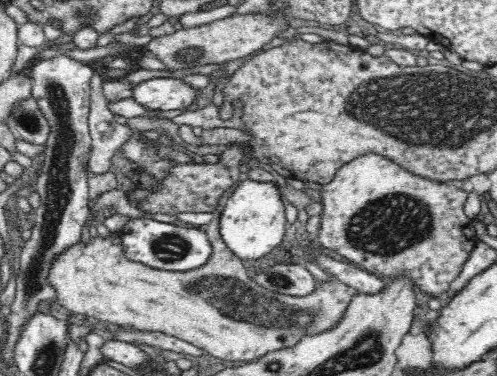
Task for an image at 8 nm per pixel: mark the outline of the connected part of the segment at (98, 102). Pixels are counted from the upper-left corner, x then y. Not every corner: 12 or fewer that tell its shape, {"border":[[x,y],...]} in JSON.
{"border":[[101,75],[89,81],[88,164],[97,175],[133,135],[107,108]]}

